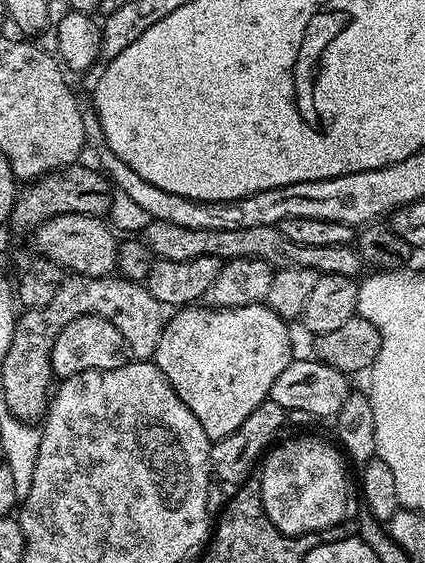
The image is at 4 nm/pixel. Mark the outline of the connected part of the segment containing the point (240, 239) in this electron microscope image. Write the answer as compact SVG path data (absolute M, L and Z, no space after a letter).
M151 220L141 232L142 240L147 242L156 258L165 261L188 261L201 257L217 257L224 263L236 259L262 257L274 262L279 245L275 242L276 230L271 227L241 227L235 231L201 231L198 227L179 227L177 223Z

